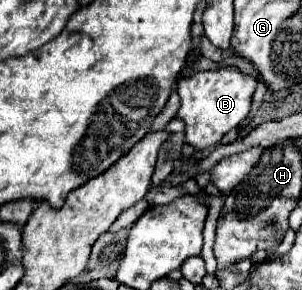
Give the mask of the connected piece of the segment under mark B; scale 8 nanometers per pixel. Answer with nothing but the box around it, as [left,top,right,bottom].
[177,67,257,149]

